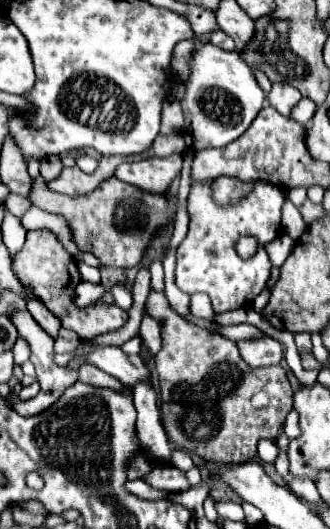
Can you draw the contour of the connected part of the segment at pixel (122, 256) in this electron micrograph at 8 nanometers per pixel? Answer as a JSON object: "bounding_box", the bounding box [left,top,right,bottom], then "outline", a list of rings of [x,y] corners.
{"bounding_box":[33,176,175,268],"outline":[[[37,176],[33,182],[33,194],[37,194],[41,210],[61,214],[67,218],[75,244],[91,252],[103,266],[119,266],[119,268],[133,268],[141,262],[145,248],[155,238],[155,234],[165,228],[175,218],[175,200],[167,200],[165,196],[151,196],[141,192],[115,176],[101,182],[89,196],[65,196],[53,192],[47,182]]]}

